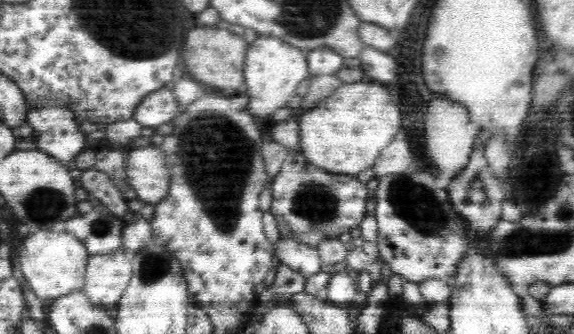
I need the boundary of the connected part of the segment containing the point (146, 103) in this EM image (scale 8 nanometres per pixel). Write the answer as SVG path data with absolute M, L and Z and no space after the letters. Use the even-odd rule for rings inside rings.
M167 87L160 88L148 94L135 107L132 120L143 127L158 127L171 122L172 118L180 114L182 107L177 105L174 92Z

